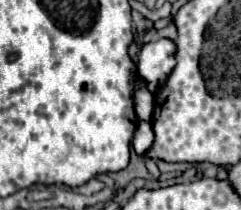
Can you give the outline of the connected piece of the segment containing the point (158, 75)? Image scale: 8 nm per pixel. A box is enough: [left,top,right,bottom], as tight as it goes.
[138,40,176,94]

